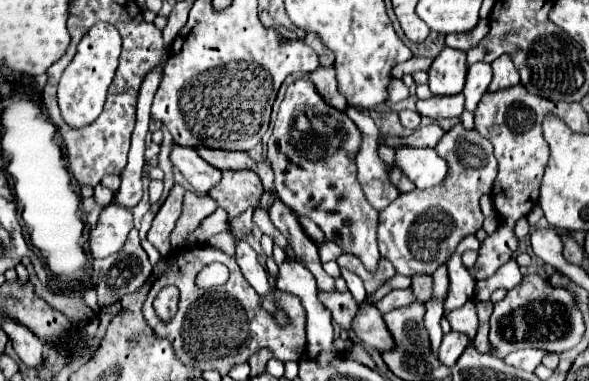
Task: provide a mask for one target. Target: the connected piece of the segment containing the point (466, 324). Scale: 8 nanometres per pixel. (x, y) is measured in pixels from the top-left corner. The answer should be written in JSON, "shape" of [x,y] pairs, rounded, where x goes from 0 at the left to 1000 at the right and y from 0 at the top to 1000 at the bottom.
{"shape":[[[805,785],[795,790],[795,801],[784,801],[781,811],[767,816],[761,827],[761,843],[764,843],[771,869],[791,874],[798,890],[805,890],[808,864],[812,864],[812,832],[808,832],[808,795],[805,795]]]}

